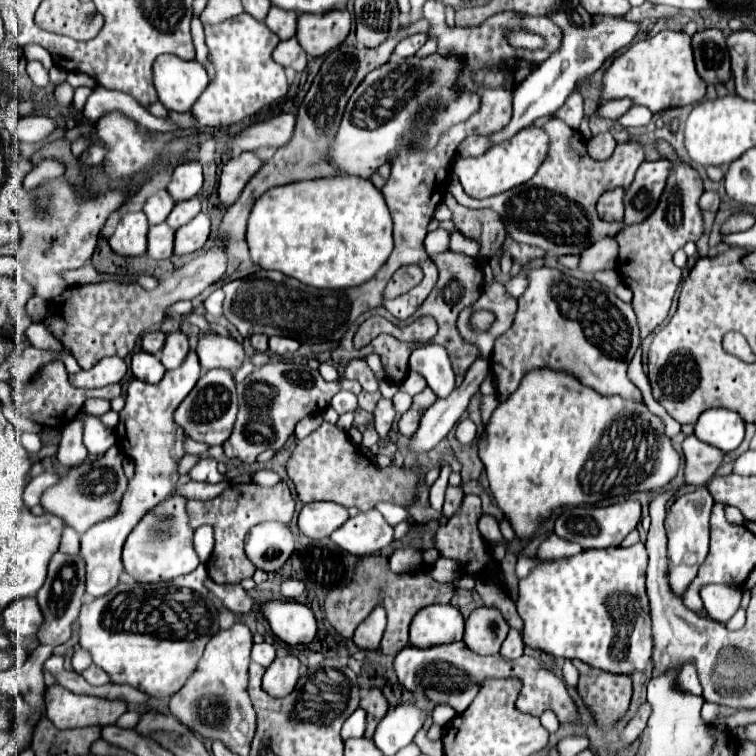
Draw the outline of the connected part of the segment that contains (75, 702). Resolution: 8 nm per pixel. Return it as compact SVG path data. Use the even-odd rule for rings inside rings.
M58 684L48 686L44 692L46 718L52 720L56 728L116 724L116 720L122 716L122 708L128 708L124 700L74 694Z

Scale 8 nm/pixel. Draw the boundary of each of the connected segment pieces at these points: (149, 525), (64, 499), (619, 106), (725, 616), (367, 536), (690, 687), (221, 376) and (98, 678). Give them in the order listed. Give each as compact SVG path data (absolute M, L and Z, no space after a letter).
M172 496L166 502L158 504L152 512L148 512L144 520L140 520L140 524L130 532L124 544L122 562L124 562L124 570L136 582L144 582L144 584L168 582L182 574L190 574L200 564L192 548L194 530L188 524L188 514L184 506L186 506L184 498Z
M112 446L106 454L102 454L98 460L88 460L64 474L60 482L52 488L48 488L42 494L42 506L46 512L60 516L68 526L72 526L78 534L84 534L92 524L98 524L100 520L112 518L112 514L118 512L120 500L128 488L128 478L122 470L122 448Z
M620 98L620 100L610 100L606 104L600 104L598 108L598 114L602 118L612 118L612 120L618 120L628 108L632 106L632 100L630 98Z
M708 584L706 588L700 590L704 610L707 614L718 622L726 623L738 608L740 608L740 598L742 590L736 586L728 584Z
M368 510L348 518L346 524L332 534L332 540L354 556L366 556L390 546L392 534L394 530L382 514L378 510Z
M684 664L684 668L680 670L680 676L678 676L678 686L684 692L692 692L692 694L700 694L702 692L702 686L698 682L694 664Z
M208 370L192 388L192 392L184 398L184 402L174 412L174 422L184 428L186 436L196 442L206 442L208 446L216 446L228 440L232 434L232 426L236 422L238 400L236 400L236 384L228 370Z
M88 666L84 672L80 672L82 676L84 676L84 680L88 682L88 684L92 684L92 686L100 686L100 684L106 684L106 682L110 682L108 680L108 674L104 674L98 666Z

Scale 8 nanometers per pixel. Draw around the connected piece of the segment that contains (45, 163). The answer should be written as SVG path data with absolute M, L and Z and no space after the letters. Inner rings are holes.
M42 158L40 164L26 176L24 184L26 184L26 188L36 188L42 180L64 176L64 172L66 172L66 164L64 162L60 162L56 158Z

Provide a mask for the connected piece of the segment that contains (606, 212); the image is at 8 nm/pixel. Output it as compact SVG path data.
M614 188L614 190L604 192L604 196L600 196L600 200L596 204L600 218L606 222L614 222L614 220L622 222L622 218L624 218L622 198L624 198L624 188Z

